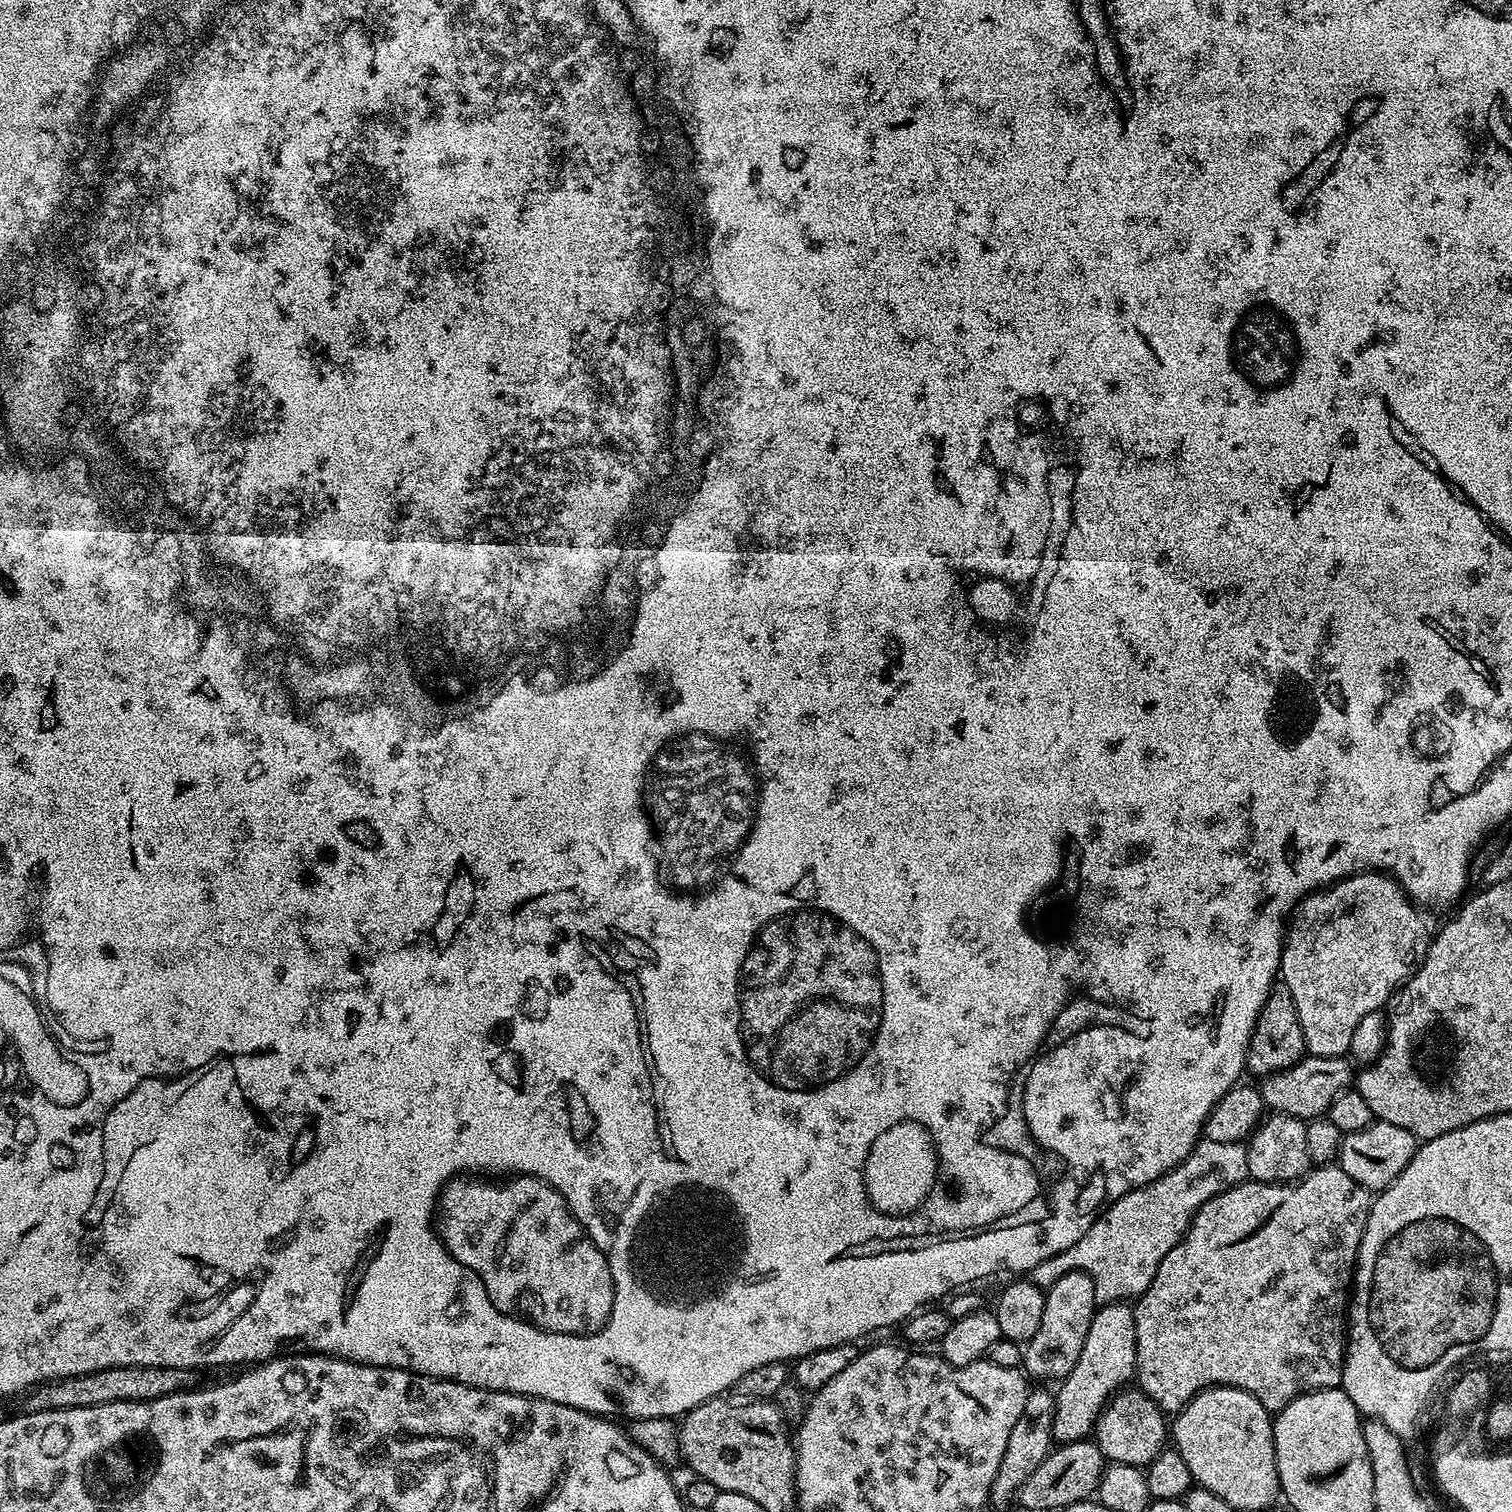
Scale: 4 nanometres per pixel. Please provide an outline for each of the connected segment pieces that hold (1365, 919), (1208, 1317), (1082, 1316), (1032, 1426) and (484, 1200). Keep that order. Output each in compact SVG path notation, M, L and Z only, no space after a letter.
M1358 872L1354 876L1348 876L1345 880L1337 880L1335 884L1329 884L1315 892L1308 893L1293 908L1284 938L1284 953L1280 959L1280 976L1283 984L1290 986L1290 994L1294 994L1294 1006L1298 1006L1298 1022L1302 1022L1304 1047L1311 1055L1344 1056L1349 1051L1351 1038L1354 1035L1354 1030L1358 1027L1358 1022L1365 1018L1366 1014L1381 1011L1393 999L1397 989L1423 964L1424 956L1428 953L1430 931L1428 932L1427 926L1424 925L1420 912L1421 909L1405 896L1403 888L1391 876L1383 872Z
M1316 1166L1304 1173L1303 1177L1295 1182L1286 1184L1260 1184L1257 1180L1249 1179L1243 1184L1234 1186L1230 1190L1226 1190L1222 1194L1218 1194L1214 1198L1210 1198L1210 1202L1206 1202L1194 1214L1192 1224L1188 1228L1188 1232L1178 1242L1178 1246L1174 1246L1174 1250L1170 1250L1170 1254L1166 1254L1166 1258L1162 1258L1162 1266L1158 1266L1158 1274L1154 1274L1154 1278L1150 1282L1148 1289L1138 1297L1134 1304L1136 1314L1136 1375L1135 1383L1141 1392L1145 1392L1155 1402L1158 1407L1166 1414L1175 1414L1180 1409L1185 1408L1191 1400L1196 1397L1199 1392L1203 1392L1206 1388L1241 1388L1250 1394L1254 1394L1254 1398L1258 1398L1258 1402L1262 1402L1262 1406L1269 1414L1275 1414L1283 1410L1290 1402L1294 1402L1294 1398L1298 1398L1307 1392L1317 1392L1323 1388L1339 1388L1344 1379L1344 1353L1346 1351L1346 1313L1350 1308L1350 1289L1354 1284L1354 1269L1356 1267L1356 1255L1360 1253L1360 1243L1362 1242L1362 1234L1366 1230L1366 1222L1368 1215L1372 1209L1374 1196L1367 1188L1363 1188L1358 1182L1354 1182L1354 1178L1350 1178L1350 1174L1346 1174L1338 1166Z
M1081 1271L1062 1274L1062 1278L1045 1291L1042 1326L1038 1326L1038 1334L1023 1345L1023 1371L1029 1377L1037 1376L1040 1382L1059 1382L1068 1376L1070 1370L1074 1370L1074 1362L1078 1362L1078 1354L1082 1354L1082 1345L1086 1342L1086 1333L1090 1330L1097 1307L1090 1274Z
M1036 1386L1029 1391L1026 1398L1026 1406L1022 1406L1022 1414L1018 1414L1018 1422L1014 1422L1014 1430L1010 1430L1010 1439L1006 1442L1006 1454L1002 1454L1002 1466L998 1466L998 1474L994 1474L994 1482L990 1486L988 1495L991 1507L1004 1508L1008 1503L1015 1501L1020 1493L1022 1482L1042 1466L1042 1462L1048 1457L1049 1452L1054 1447L1054 1437L1052 1435L1052 1423L1054 1422L1054 1410L1056 1409L1056 1397L1051 1391L1047 1392L1047 1387Z
M513 1175L504 1185L487 1184L484 1178L450 1180L438 1201L438 1235L448 1253L476 1272L494 1306L535 1328L554 1334L586 1336L604 1328L614 1306L614 1278L607 1255L587 1239L564 1201L564 1195L537 1176Z

